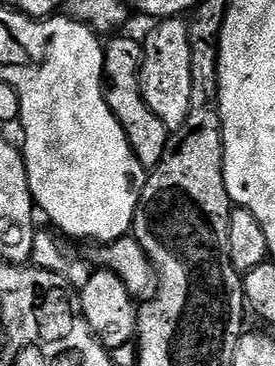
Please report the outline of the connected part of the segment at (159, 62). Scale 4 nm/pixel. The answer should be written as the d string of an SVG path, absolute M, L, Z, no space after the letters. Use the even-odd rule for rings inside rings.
M184 18L162 19L157 28L143 39L141 61L141 92L155 117L175 133L187 121L191 109L191 37Z

